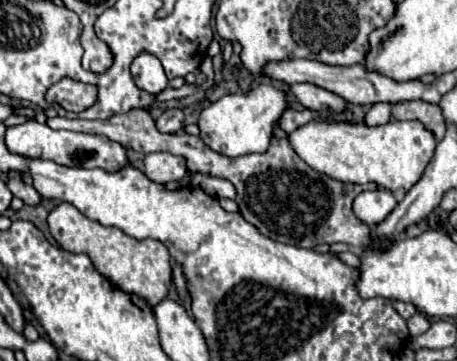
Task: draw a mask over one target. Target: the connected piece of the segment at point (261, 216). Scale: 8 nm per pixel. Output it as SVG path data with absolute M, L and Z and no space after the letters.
M134 108L132 112L116 114L104 120L70 120L70 118L60 118L52 116L46 120L46 124L54 130L64 128L64 130L76 130L76 132L88 132L88 134L100 134L108 136L112 142L118 142L130 150L136 152L158 152L166 150L176 156L184 156L188 160L188 170L190 172L204 172L210 176L226 178L236 186L236 202L240 206L242 216L254 224L264 236L300 246L300 248L314 248L316 244L334 244L334 242L344 242L352 248L364 248L370 242L370 226L362 224L354 214L352 214L352 200L362 192L362 186L348 186L336 180L330 180L324 174L314 172L304 160L300 160L294 152L294 148L288 142L286 133L291 133L295 129L305 125L312 119L320 119L322 116L316 111L305 109L297 111L288 108L281 117L280 128L276 128L276 136L264 154L246 154L240 158L228 158L224 154L218 154L210 150L200 136L190 136L190 134L162 134L158 132L152 114L146 108Z

